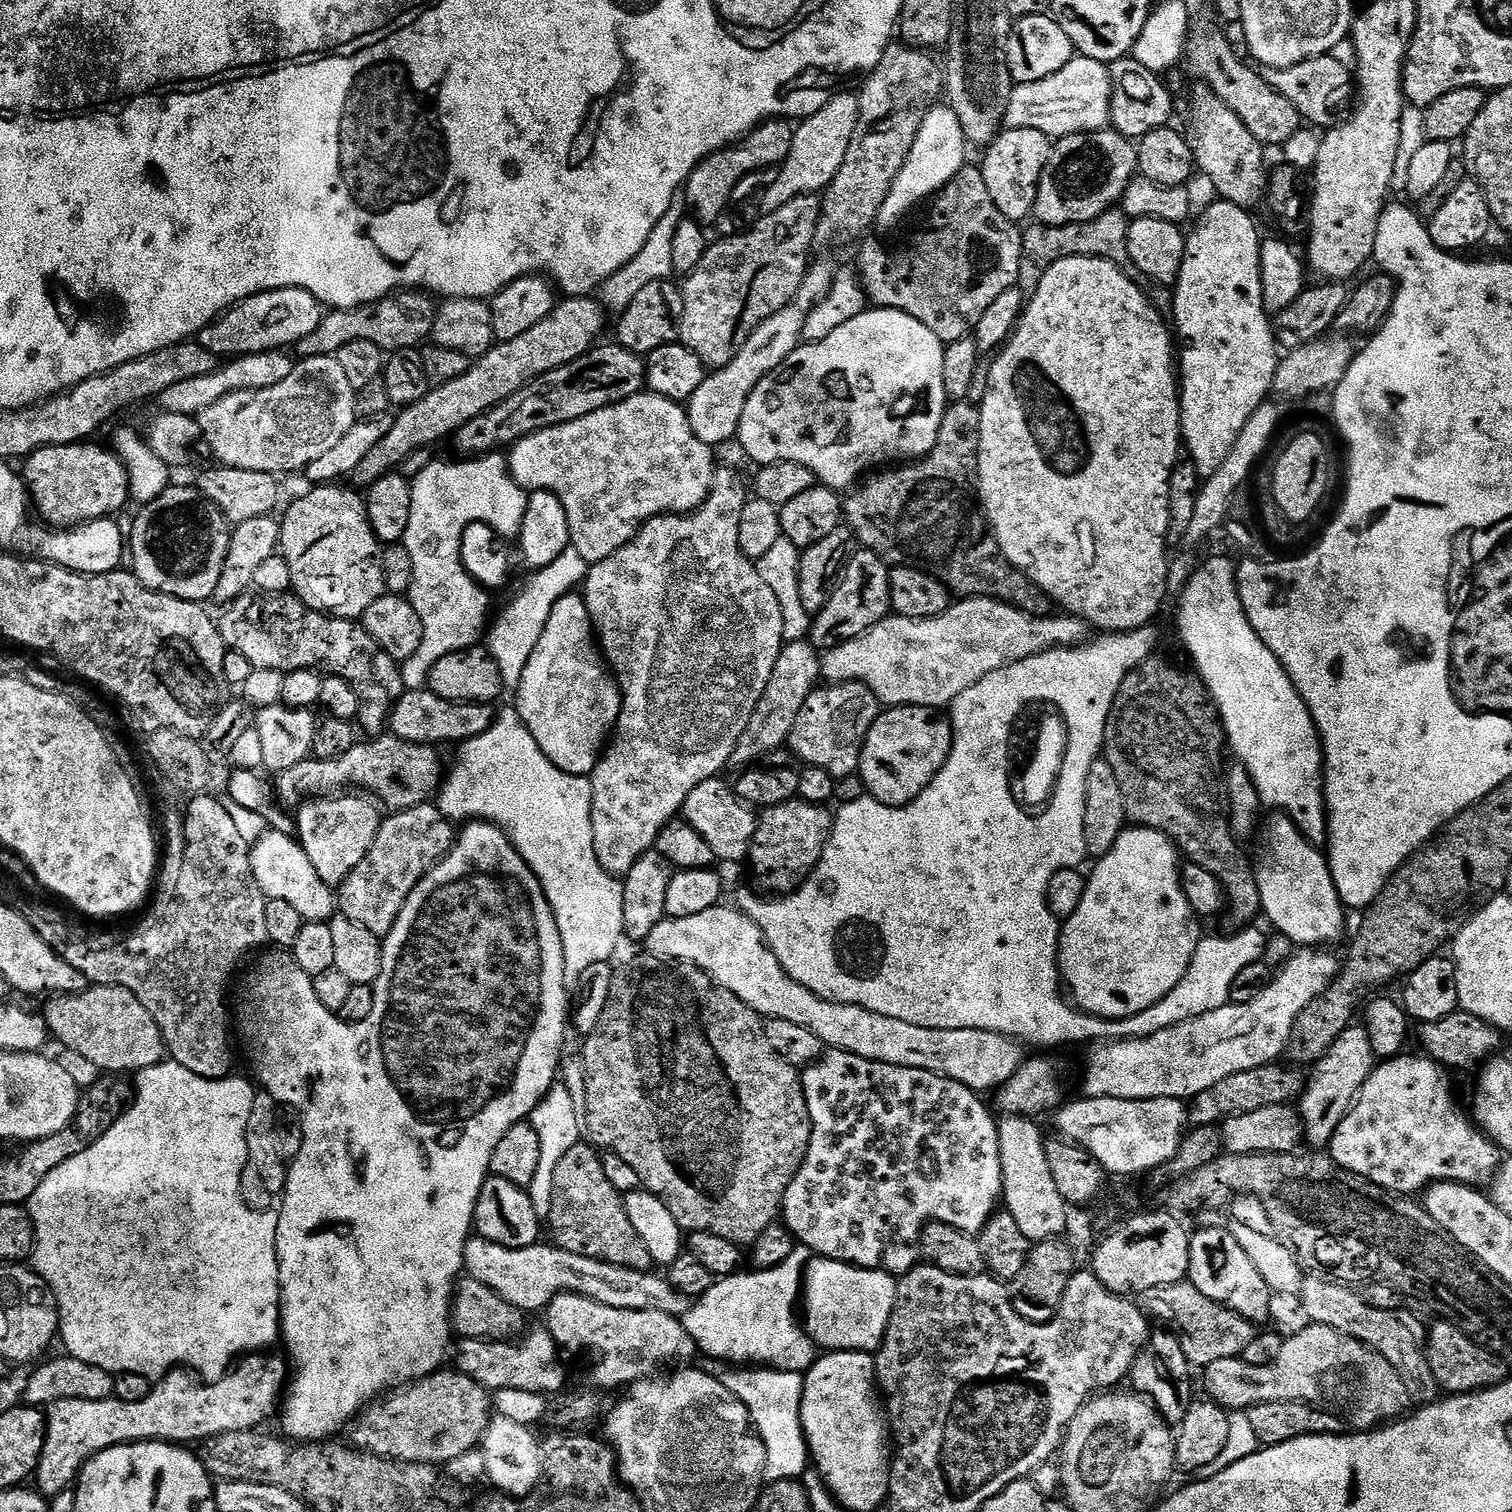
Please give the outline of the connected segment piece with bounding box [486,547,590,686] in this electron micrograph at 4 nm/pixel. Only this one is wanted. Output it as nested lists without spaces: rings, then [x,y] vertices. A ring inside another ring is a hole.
[[[566,548],[554,562],[539,569],[533,575],[536,577],[505,606],[504,613],[497,620],[495,617],[491,621],[490,631],[486,636],[486,647],[498,662],[498,670],[505,685],[519,684],[522,670],[526,670],[526,662],[530,662],[530,654],[534,654],[534,646],[538,646],[538,638],[542,638],[546,622],[550,622],[550,610],[554,610],[560,599],[583,585],[584,579],[588,577],[589,567],[582,554],[578,554],[578,550]]]

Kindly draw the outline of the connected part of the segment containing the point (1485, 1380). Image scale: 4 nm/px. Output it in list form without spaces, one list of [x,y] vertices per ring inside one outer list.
[[[1437,1319],[1437,1324],[1426,1336],[1426,1368],[1436,1379],[1440,1388],[1445,1388],[1445,1393],[1454,1396],[1464,1396],[1468,1392],[1481,1392],[1483,1388],[1493,1388],[1502,1381],[1509,1379],[1510,1365],[1502,1362],[1490,1350],[1478,1346],[1458,1326],[1454,1326],[1448,1320]]]

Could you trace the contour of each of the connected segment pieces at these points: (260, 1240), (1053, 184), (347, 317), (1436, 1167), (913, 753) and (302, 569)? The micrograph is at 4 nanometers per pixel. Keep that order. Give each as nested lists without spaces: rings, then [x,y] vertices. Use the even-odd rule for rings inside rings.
[[[171,1058],[165,1059],[162,1064],[155,1064],[146,1070],[135,1073],[134,1099],[129,1108],[122,1114],[122,1118],[118,1118],[118,1122],[114,1122],[114,1126],[110,1126],[110,1130],[106,1130],[106,1134],[102,1134],[102,1138],[98,1138],[98,1142],[94,1142],[86,1150],[82,1150],[82,1154],[74,1154],[74,1158],[70,1158],[70,1162],[62,1162],[62,1166],[58,1166],[58,1170],[52,1171],[46,1178],[46,1182],[42,1182],[42,1186],[38,1186],[38,1190],[34,1190],[34,1194],[28,1199],[26,1205],[28,1217],[32,1220],[32,1229],[36,1235],[36,1243],[32,1246],[30,1267],[32,1271],[37,1272],[44,1279],[46,1286],[50,1286],[50,1290],[58,1302],[58,1310],[60,1311],[60,1330],[58,1336],[61,1341],[64,1339],[63,1351],[69,1356],[78,1358],[78,1362],[86,1362],[90,1366],[98,1366],[98,1370],[106,1370],[116,1376],[138,1374],[139,1376],[145,1376],[147,1380],[153,1382],[159,1380],[166,1373],[183,1366],[185,1369],[198,1374],[201,1380],[211,1382],[213,1380],[220,1380],[245,1354],[263,1353],[265,1350],[271,1349],[268,1347],[275,1340],[277,1343],[281,1339],[280,1271],[278,1270],[278,1254],[276,1253],[276,1235],[278,1234],[278,1218],[280,1214],[276,1210],[272,1210],[272,1212],[259,1212],[256,1208],[248,1208],[247,1202],[244,1201],[244,1192],[240,1189],[244,1184],[244,1168],[246,1172],[246,1169],[249,1167],[248,1123],[250,1122],[250,1114],[254,1110],[254,1098],[257,1093],[253,1081],[249,1080],[243,1080],[239,1074],[228,1076],[225,1080],[198,1078],[198,1074],[190,1074],[190,1070],[186,1070],[186,1066],[178,1066]]]
[[[1115,130],[1079,132],[1073,136],[1061,136],[1055,141],[1044,172],[1037,186],[1034,216],[1041,224],[1066,226],[1078,222],[1090,222],[1102,213],[1117,207],[1124,191],[1138,175],[1138,148],[1129,137]]]
[[[401,290],[393,292],[391,296],[383,296],[373,304],[363,304],[357,308],[337,308],[329,311],[318,330],[310,334],[306,342],[307,355],[335,356],[342,350],[342,346],[352,342],[374,342],[385,354],[401,352],[407,348],[419,349],[420,343],[431,337],[437,307],[437,301],[427,291]]]
[[[1401,1054],[1391,1060],[1377,1063],[1370,1078],[1356,1095],[1351,1110],[1342,1118],[1330,1145],[1330,1155],[1337,1162],[1364,1160],[1362,1175],[1374,1186],[1397,1194],[1423,1193],[1433,1184],[1467,1184],[1488,1186],[1504,1167],[1506,1153],[1481,1130],[1475,1119],[1456,1101],[1448,1085],[1445,1069],[1427,1055],[1408,1056]]]
[[[920,704],[881,711],[860,755],[858,774],[864,780],[867,795],[892,808],[918,798],[942,770],[952,749],[951,719],[943,711]]]
[[[339,483],[313,487],[312,492],[300,496],[280,520],[280,547],[284,560],[290,566],[291,591],[300,601],[319,612],[326,612],[343,620],[359,621],[378,598],[388,592],[382,545],[372,529],[368,506],[363,495],[352,488],[340,488]]]

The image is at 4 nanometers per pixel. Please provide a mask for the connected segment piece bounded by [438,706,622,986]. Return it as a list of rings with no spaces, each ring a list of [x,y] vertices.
[[[512,706],[497,715],[486,734],[463,741],[460,750],[460,761],[453,772],[451,769],[438,794],[440,813],[453,822],[493,820],[503,828],[546,894],[548,905],[558,922],[558,934],[562,938],[565,983],[575,985],[586,970],[590,970],[590,966],[611,961],[611,956],[622,941],[622,884],[617,877],[604,870],[594,850],[592,781],[588,776],[575,776],[558,770],[558,766],[554,766],[554,762],[542,754],[538,742],[534,742],[534,734],[530,734]]]

